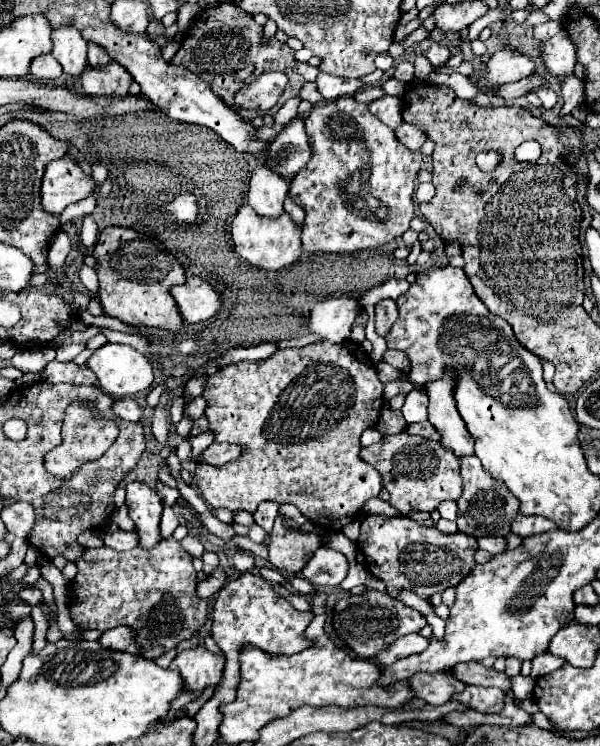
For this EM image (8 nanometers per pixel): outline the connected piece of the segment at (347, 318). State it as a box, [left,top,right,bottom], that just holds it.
[307,298,361,342]

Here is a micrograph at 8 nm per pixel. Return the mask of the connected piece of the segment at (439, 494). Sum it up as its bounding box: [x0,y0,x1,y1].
[361,434,461,516]

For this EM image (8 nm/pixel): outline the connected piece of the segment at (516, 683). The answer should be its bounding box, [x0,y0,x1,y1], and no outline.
[509,674,535,700]

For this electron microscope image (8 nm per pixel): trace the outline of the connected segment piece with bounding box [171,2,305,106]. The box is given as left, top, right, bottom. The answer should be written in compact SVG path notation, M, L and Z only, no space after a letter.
M223 2L219 6L205 8L199 14L195 26L183 38L181 48L173 56L171 64L185 66L187 70L203 78L211 86L211 90L219 94L223 102L227 102L227 106L231 106L235 90L239 90L239 86L243 84L237 78L237 72L249 64L255 66L253 76L259 76L263 70L285 72L291 78L291 98L299 98L299 92L305 84L305 80L295 72L295 52L277 38L263 40L261 26L253 20L251 14L239 10L239 6L235 6L233 2Z

